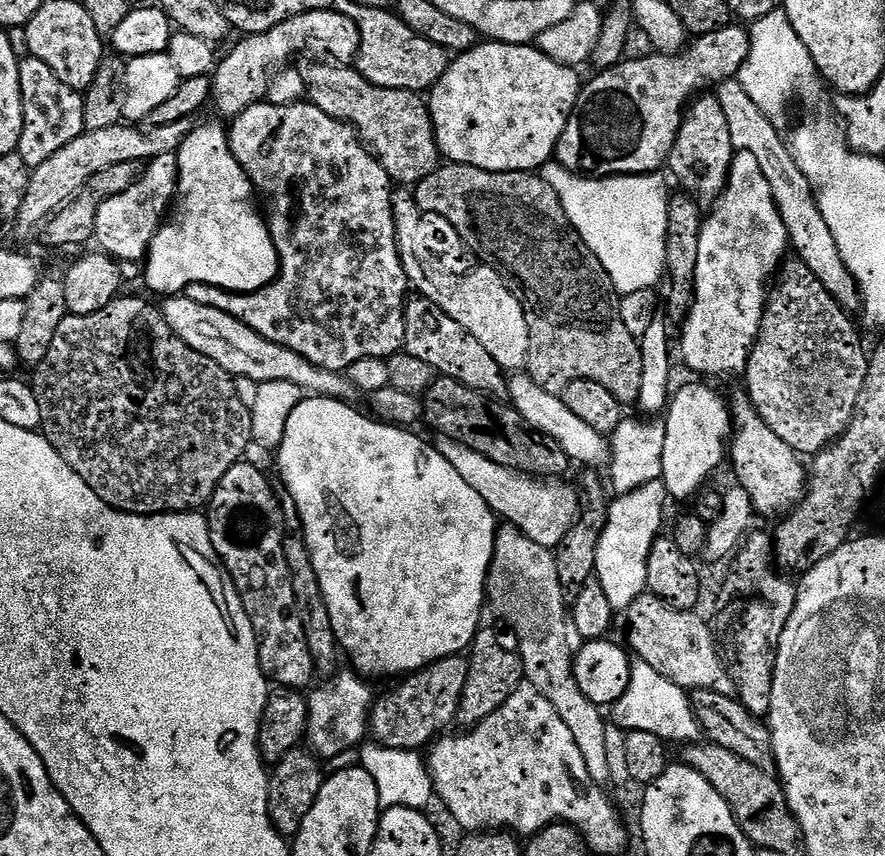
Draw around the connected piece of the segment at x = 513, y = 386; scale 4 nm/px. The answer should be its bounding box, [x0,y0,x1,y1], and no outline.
[508,374,611,470]

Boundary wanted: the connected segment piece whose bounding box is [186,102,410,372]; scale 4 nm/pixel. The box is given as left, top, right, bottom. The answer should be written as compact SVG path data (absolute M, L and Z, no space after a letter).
M257 102L231 121L228 141L232 147L234 158L238 158L238 162L246 170L255 191L263 199L264 196L268 199L266 219L276 253L280 256L280 275L258 292L237 294L211 288L208 284L191 284L186 290L186 295L194 302L202 302L202 306L214 306L218 310L238 318L243 324L250 326L250 330L262 334L262 338L266 338L278 346L286 346L290 350L294 350L294 354L302 354L302 358L314 362L314 366L318 366L322 370L344 372L350 365L362 358L383 360L401 351L404 347L404 335L406 334L404 305L410 296L410 283L406 270L403 269L402 258L399 257L398 242L396 241L395 214L393 212L394 182L388 177L386 170L382 170L382 166L376 161L375 156L364 147L364 141L356 135L356 129L350 124L343 124L341 120L330 118L330 114L322 114L322 110L318 110L318 106L314 106L311 102L286 105Z

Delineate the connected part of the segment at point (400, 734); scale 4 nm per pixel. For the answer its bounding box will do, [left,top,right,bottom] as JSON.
[368,655,468,750]

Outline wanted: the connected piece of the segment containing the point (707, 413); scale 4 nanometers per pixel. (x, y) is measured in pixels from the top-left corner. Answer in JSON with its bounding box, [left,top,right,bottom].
[662,383,734,502]

